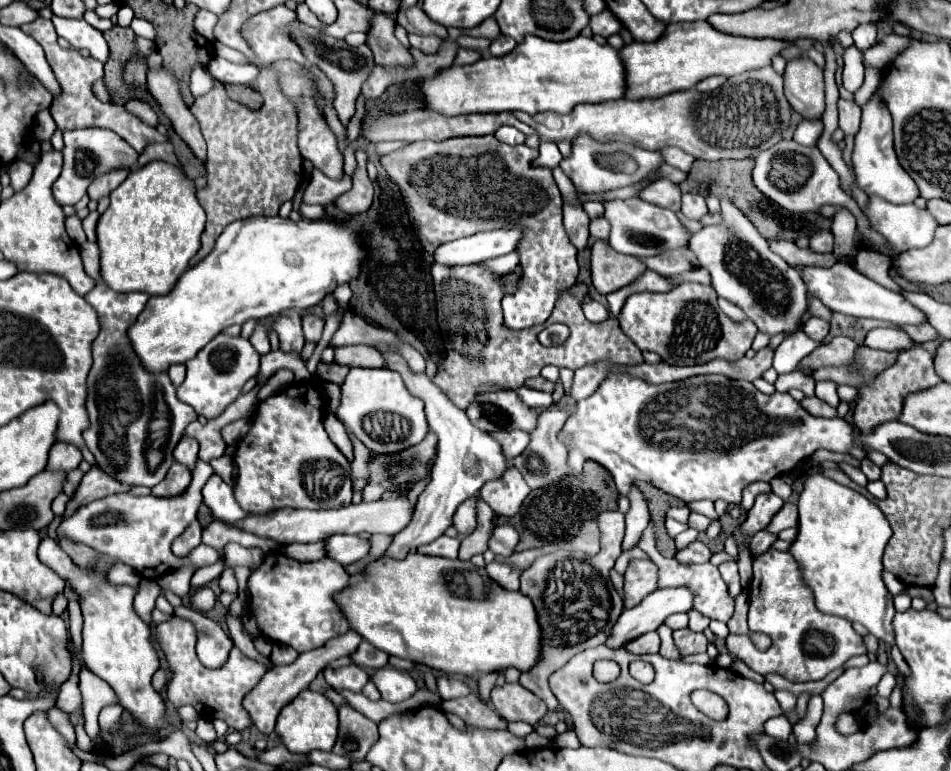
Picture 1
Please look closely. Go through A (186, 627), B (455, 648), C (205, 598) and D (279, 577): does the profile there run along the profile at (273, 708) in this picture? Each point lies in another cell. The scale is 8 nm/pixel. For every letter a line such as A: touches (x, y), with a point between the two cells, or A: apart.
A: touches (246, 696)
B: touches (356, 631)
C: apart
D: touches (325, 643)

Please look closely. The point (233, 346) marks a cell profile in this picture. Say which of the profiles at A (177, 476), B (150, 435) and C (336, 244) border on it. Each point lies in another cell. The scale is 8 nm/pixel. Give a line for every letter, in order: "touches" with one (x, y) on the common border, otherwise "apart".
A: apart
B: touches (186, 403)
C: touches (203, 347)

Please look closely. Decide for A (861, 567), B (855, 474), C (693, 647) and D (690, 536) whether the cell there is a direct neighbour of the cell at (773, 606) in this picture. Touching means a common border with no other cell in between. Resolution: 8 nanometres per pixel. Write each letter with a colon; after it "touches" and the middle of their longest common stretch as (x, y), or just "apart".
A: touches (812, 592)
B: apart
C: apart
D: apart

